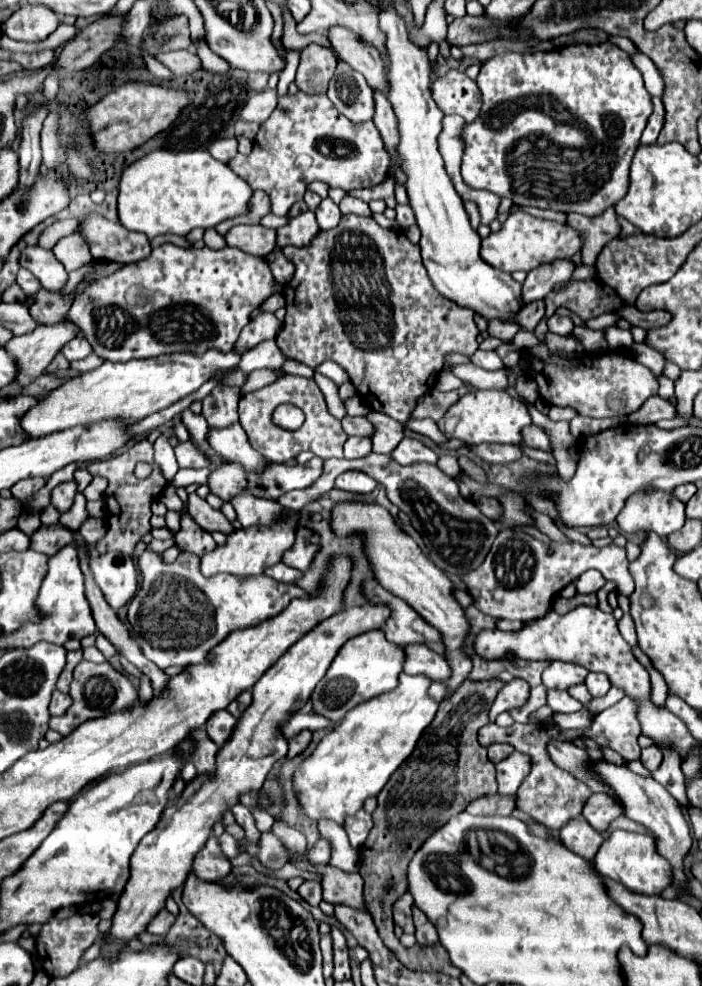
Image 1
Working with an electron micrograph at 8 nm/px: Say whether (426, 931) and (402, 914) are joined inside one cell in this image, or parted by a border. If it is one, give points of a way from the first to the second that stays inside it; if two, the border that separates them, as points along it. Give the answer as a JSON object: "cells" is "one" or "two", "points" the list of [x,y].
{"cells":"two","points":[[414,905],[413,920],[416,928],[416,932],[414,934]]}

